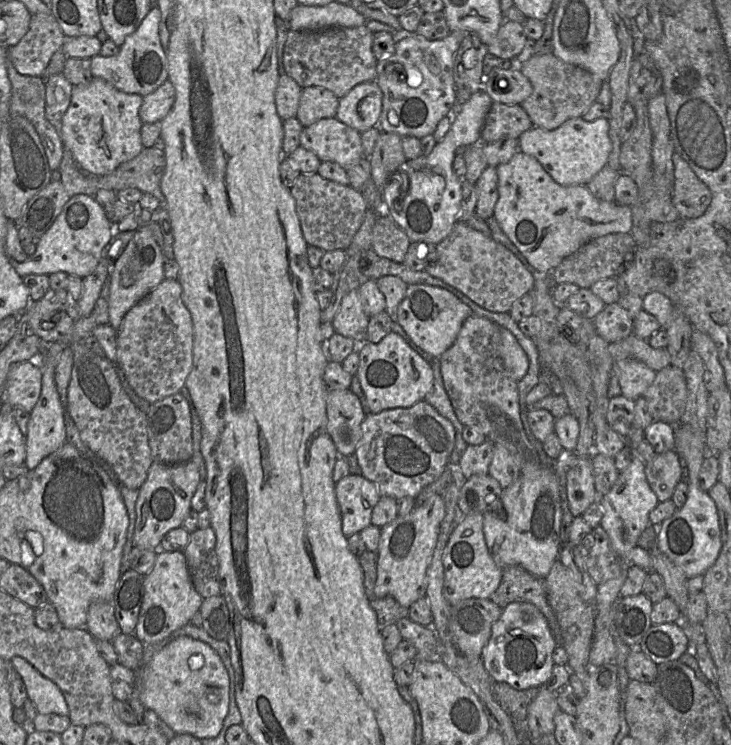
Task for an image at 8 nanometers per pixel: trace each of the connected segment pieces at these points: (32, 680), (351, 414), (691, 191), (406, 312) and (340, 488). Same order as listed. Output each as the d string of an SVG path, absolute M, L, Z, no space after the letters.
M13 657L11 666L21 676L27 696L39 714L58 714L69 716L69 709L60 688L44 677L22 657Z
M350 388L332 389L327 394L327 432L338 456L350 456L362 438L362 422L366 414L357 395Z
M677 152L673 153L672 160L674 165L673 205L679 213L679 218L698 218L709 207L712 194Z
M410 284L398 306L395 319L420 349L435 358L440 358L454 343L464 321L472 314L473 311L468 305L442 287Z
M349 474L336 483L335 493L346 537L360 533L371 524L373 508L380 499L373 482L363 475Z

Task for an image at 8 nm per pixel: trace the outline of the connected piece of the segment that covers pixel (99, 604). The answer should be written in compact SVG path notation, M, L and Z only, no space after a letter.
M94 601L87 616L87 630L96 640L112 641L122 633L112 602Z

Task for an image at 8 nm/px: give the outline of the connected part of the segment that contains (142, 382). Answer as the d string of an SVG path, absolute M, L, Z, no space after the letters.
M164 279L124 316L117 330L117 364L136 394L154 403L180 392L192 368L193 323L177 279Z

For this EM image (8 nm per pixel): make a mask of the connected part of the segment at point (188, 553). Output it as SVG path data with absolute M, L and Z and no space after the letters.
M198 528L192 532L184 555L194 586L202 598L221 595L219 559L213 528Z

